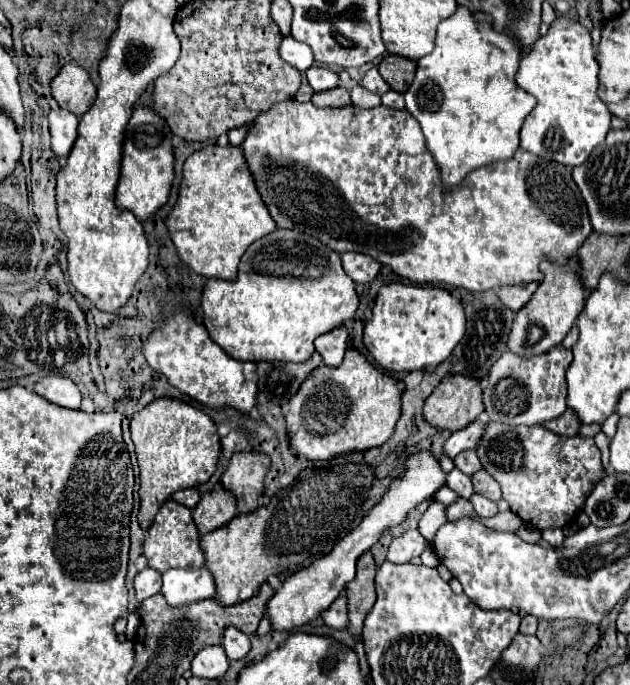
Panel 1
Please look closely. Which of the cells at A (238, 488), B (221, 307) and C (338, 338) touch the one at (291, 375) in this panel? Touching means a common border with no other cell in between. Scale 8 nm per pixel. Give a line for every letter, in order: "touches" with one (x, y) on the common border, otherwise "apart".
A: apart
B: touches (287, 361)
C: touches (320, 355)

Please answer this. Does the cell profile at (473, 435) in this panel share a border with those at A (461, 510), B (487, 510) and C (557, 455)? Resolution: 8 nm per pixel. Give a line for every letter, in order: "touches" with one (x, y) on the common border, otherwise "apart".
A: apart
B: apart
C: touches (483, 435)

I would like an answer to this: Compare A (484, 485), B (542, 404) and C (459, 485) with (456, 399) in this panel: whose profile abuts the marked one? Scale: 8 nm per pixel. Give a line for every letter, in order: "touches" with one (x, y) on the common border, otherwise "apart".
A: apart
B: touches (482, 400)
C: apart

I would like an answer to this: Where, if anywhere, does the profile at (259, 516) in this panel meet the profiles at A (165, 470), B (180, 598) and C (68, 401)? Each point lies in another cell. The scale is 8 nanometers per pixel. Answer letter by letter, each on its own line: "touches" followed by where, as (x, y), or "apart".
A: apart
B: touches (213, 579)
C: apart

